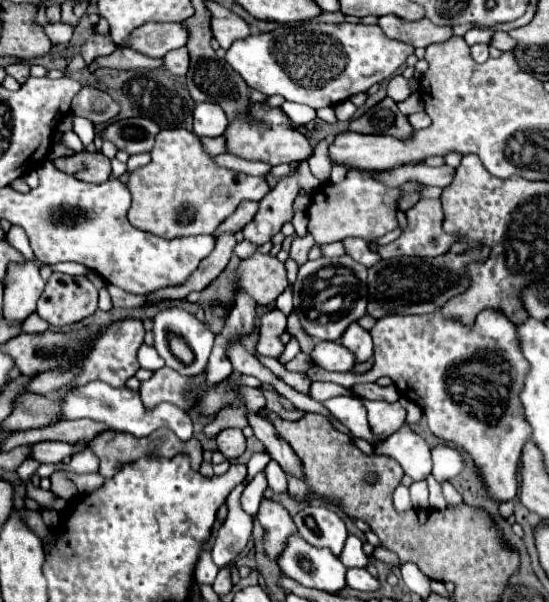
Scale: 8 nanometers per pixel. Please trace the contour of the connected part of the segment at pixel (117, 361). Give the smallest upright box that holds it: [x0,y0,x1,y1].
[60,319,144,395]

